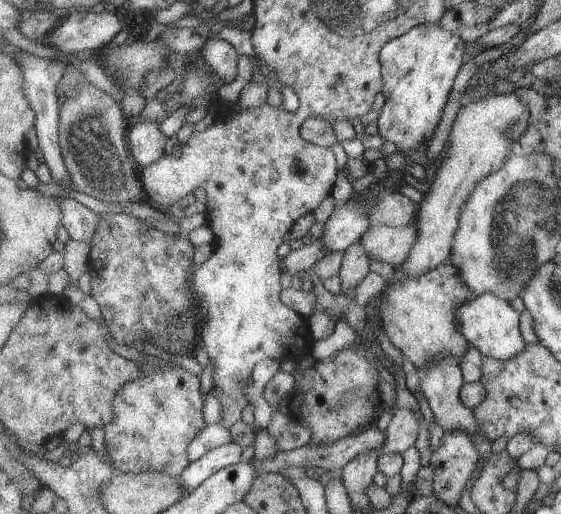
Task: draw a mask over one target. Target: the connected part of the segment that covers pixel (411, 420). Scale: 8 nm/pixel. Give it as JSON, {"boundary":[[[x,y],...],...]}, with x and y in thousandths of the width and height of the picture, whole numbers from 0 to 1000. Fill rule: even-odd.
{"boundary":[[[708,794],[693,825],[688,833],[692,856],[686,870],[672,877],[674,887],[684,881],[718,883],[725,872],[738,868],[750,837],[750,802],[729,794]]]}

